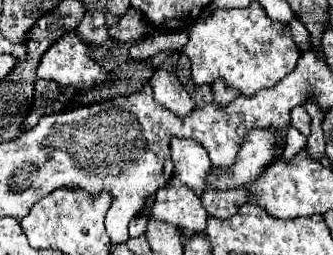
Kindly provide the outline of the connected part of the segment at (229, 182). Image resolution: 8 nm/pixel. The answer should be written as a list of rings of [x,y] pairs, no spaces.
[[[252,129],[244,145],[238,153],[238,161],[230,175],[218,173],[216,177],[208,173],[208,187],[212,189],[236,189],[242,187],[256,177],[260,177],[262,169],[270,165],[282,153],[286,145],[286,133],[282,131],[266,131],[266,129]]]

